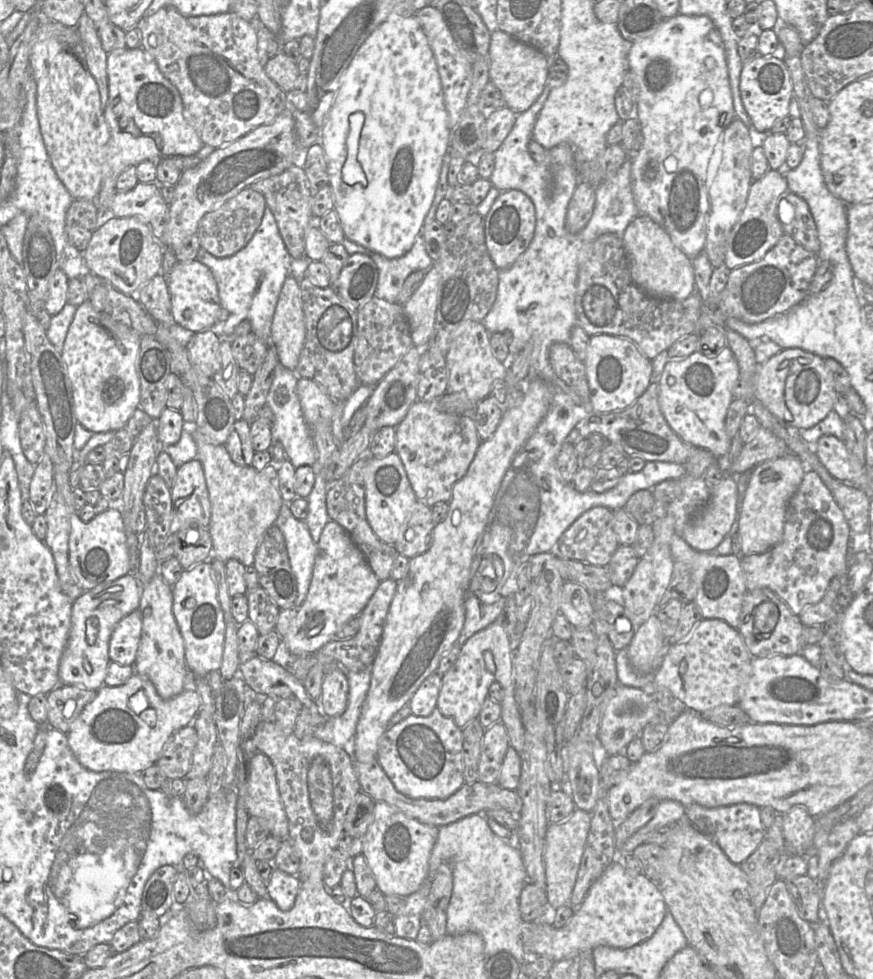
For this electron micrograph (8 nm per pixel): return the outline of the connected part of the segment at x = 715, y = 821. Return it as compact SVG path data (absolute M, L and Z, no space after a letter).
M749 803L707 808L699 804L685 806L685 818L699 832L720 847L728 859L737 865L744 862L761 844L766 829L761 822L760 808Z

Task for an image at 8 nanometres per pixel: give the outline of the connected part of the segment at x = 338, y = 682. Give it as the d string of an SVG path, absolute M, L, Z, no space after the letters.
M340 670L326 671L319 705L326 717L342 715L348 703L349 683Z

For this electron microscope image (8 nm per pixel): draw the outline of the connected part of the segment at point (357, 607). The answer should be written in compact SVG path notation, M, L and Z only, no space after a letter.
M329 521L317 543L312 580L307 596L282 637L282 647L294 657L317 652L335 639L337 632L350 619L358 617L379 586L379 579L364 554L347 531L337 522Z

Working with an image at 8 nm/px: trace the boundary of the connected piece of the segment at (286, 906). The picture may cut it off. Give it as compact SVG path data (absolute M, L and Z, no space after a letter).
M273 866L270 880L267 882L267 897L282 911L289 911L294 906L300 885L301 881L297 875L290 875Z

